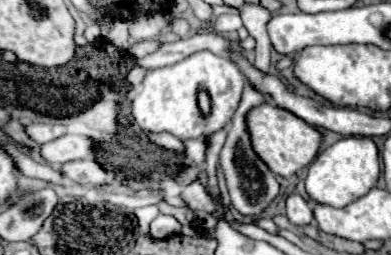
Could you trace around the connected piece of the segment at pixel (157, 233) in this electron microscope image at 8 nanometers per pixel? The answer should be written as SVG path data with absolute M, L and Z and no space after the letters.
M160 215L150 225L150 233L158 239L166 239L181 232L181 224L170 215Z

